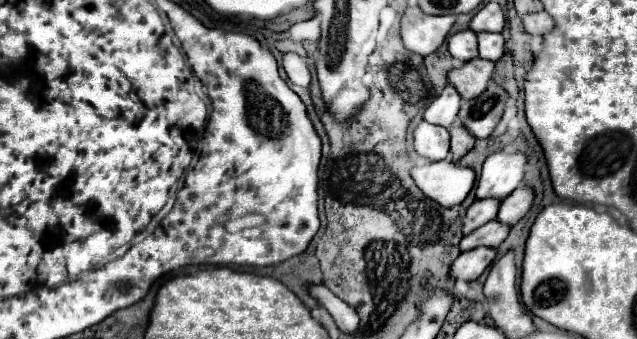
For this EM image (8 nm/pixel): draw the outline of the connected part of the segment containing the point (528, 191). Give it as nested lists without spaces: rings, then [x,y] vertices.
[[[530,186],[516,188],[516,192],[512,192],[512,196],[506,196],[502,200],[498,220],[508,222],[508,224],[516,224],[530,210],[532,200],[534,200],[534,190]]]

